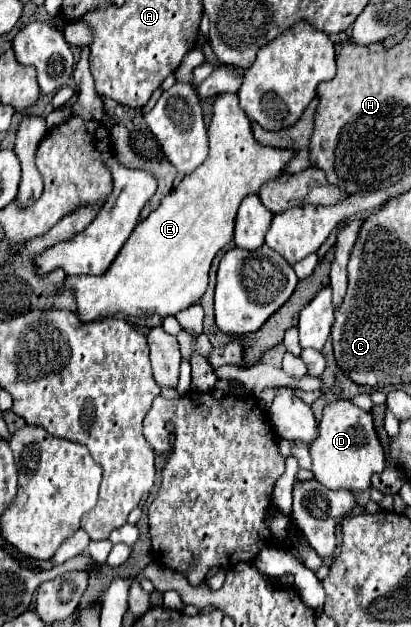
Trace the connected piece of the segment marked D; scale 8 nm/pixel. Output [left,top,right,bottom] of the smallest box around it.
[310,401,386,493]

